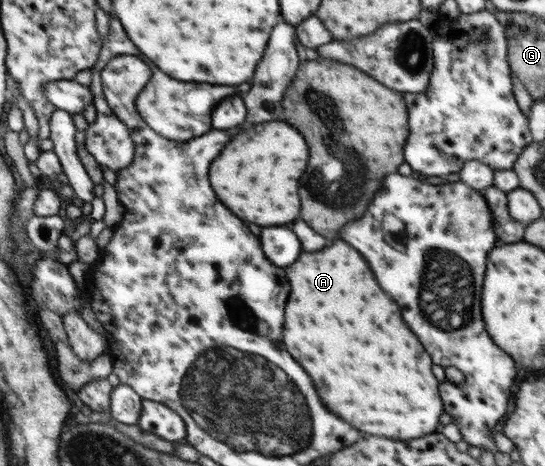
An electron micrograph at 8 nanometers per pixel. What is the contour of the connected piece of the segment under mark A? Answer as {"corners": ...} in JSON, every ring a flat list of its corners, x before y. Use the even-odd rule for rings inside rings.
{"corners":[[336,241,334,245,320,249,316,253,302,253,298,257,298,261,294,261,294,265,286,267,286,277,290,281,290,297,288,297,288,305,286,305,286,323,284,323,284,345,290,351,290,355,306,369,306,373,312,377,320,399,324,401,324,405,340,415,344,421,348,421,350,425,362,429,364,433,372,433,372,435,384,435,390,439,414,439,439,431,441,426,440,415,442,413,442,399,438,395,438,381,432,375,432,361,430,355,424,351,424,347,420,345,420,341,416,339,414,333,410,333,410,329,404,325,402,315,398,305,394,303,394,299,384,293,380,289,380,285,374,279,372,269,368,267,366,259,346,241]]}

